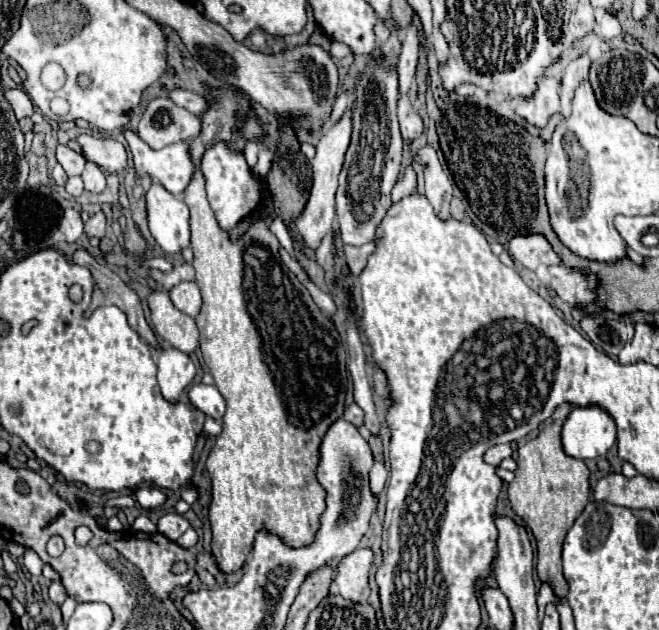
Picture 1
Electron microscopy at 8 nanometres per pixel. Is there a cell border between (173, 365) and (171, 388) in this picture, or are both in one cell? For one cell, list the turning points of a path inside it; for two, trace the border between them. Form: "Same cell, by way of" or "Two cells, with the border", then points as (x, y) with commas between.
Same cell, by way of (164, 376)

